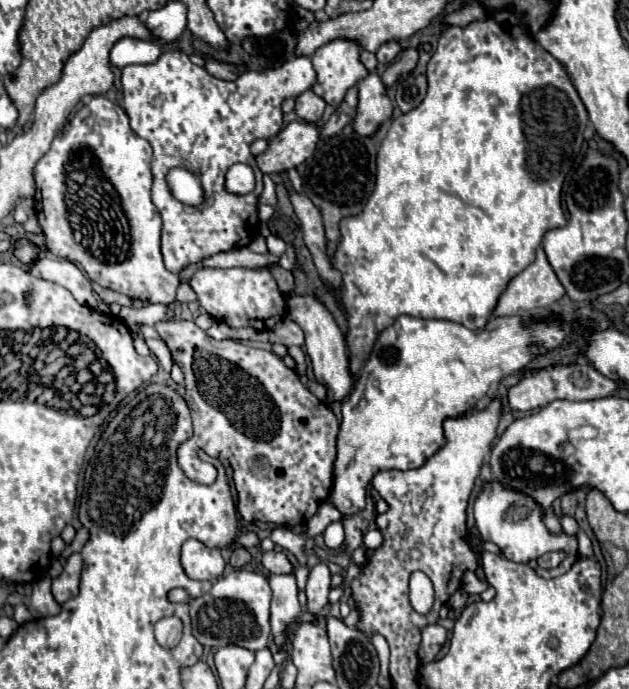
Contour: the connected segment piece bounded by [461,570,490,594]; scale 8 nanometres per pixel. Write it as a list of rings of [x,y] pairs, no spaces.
[[[471,570],[463,574],[463,590],[467,594],[481,594],[483,590],[486,590],[490,585],[487,582],[481,581]]]

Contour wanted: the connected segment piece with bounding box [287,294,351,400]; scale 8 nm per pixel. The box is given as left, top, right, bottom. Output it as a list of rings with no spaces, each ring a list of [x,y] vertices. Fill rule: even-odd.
[[[295,296],[287,300],[287,318],[297,322],[305,332],[305,350],[309,354],[315,378],[327,388],[329,400],[341,400],[351,390],[351,374],[349,374],[349,360],[347,360],[347,346],[341,328],[337,326],[329,308],[315,296]]]

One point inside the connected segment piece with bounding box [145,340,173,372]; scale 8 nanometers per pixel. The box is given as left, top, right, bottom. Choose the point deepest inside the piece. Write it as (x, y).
(158, 348)

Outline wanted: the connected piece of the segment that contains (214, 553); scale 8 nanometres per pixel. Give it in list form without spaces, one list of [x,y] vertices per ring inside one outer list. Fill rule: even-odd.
[[[187,540],[181,548],[181,564],[191,580],[217,580],[223,574],[225,560],[219,550],[207,548],[199,540]]]

